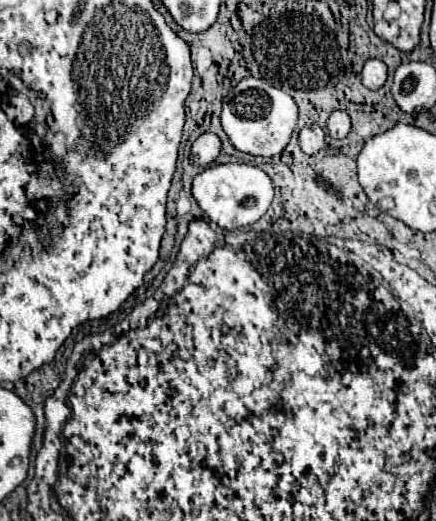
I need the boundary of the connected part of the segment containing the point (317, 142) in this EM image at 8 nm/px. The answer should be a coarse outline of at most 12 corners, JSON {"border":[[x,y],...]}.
{"border":[[319,125],[299,131],[299,145],[313,155],[325,145]]}

